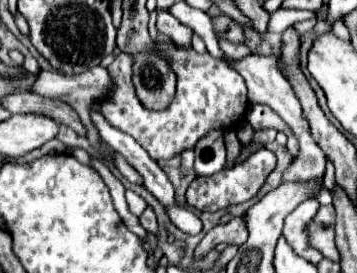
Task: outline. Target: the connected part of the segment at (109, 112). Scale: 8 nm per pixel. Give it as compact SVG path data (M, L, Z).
M158 44L158 50L162 52L162 56L170 58L172 70L178 78L174 102L166 110L152 112L140 104L130 78L132 58L126 54L118 54L108 66L108 72L114 80L112 98L94 104L92 108L102 112L110 124L116 124L116 128L130 134L154 160L172 158L186 148L194 148L200 136L204 136L212 128L228 130L240 124L240 116L244 114L248 100L244 78L236 70L232 70L224 60L216 60L210 54L198 54L192 48L182 50L174 44Z

